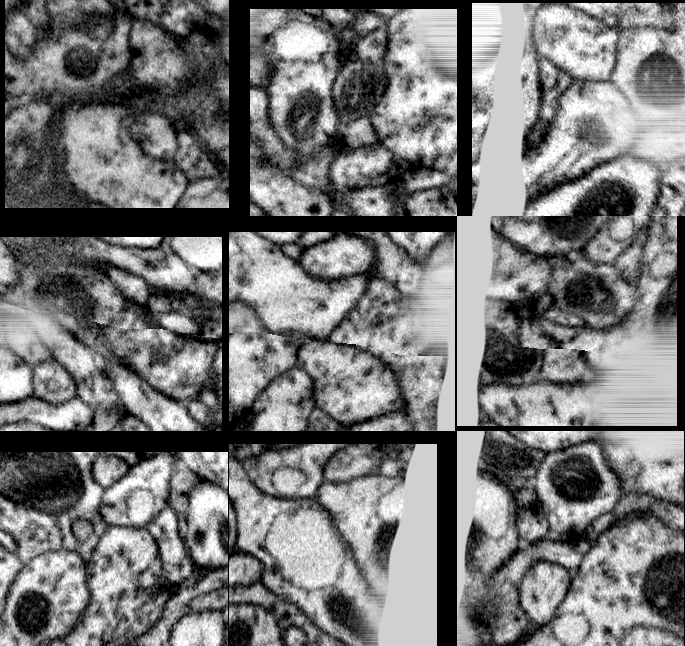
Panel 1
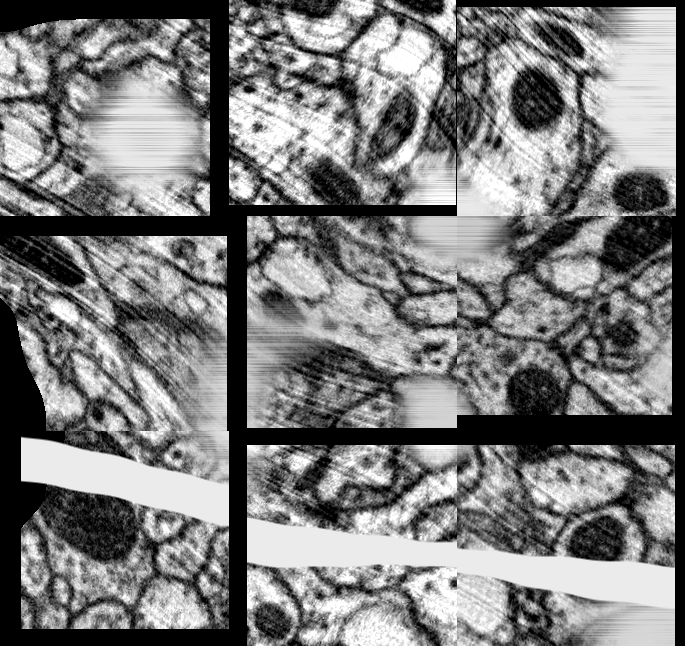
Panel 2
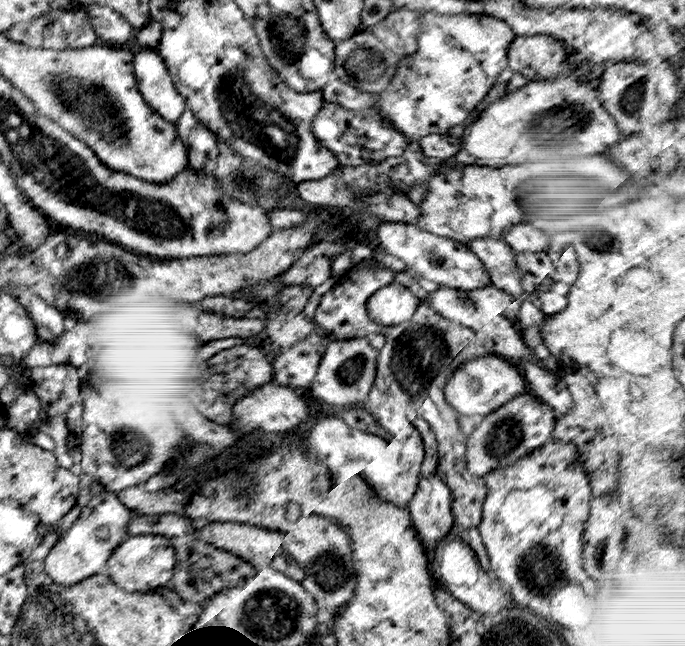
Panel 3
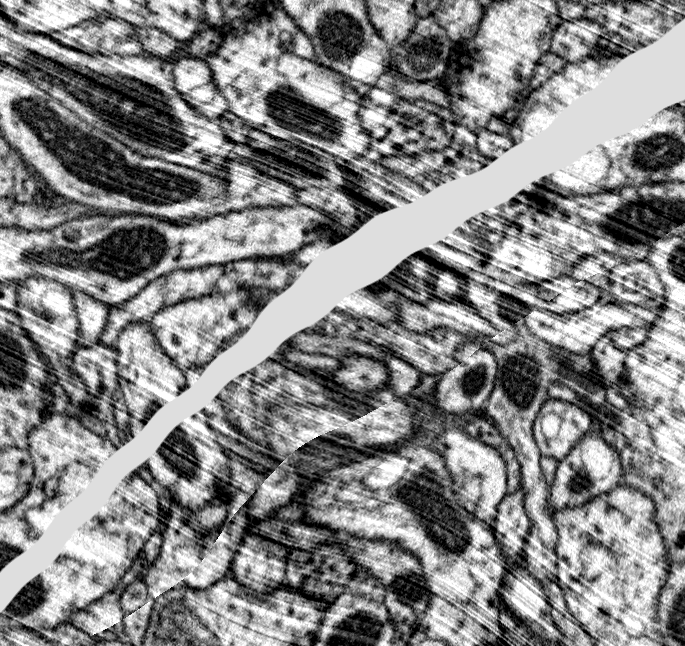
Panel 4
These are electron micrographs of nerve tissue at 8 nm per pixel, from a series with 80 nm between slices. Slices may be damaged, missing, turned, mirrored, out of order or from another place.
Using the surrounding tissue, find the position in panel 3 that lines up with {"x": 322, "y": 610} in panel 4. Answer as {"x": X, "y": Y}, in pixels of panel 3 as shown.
{"x": 211, "y": 600}

